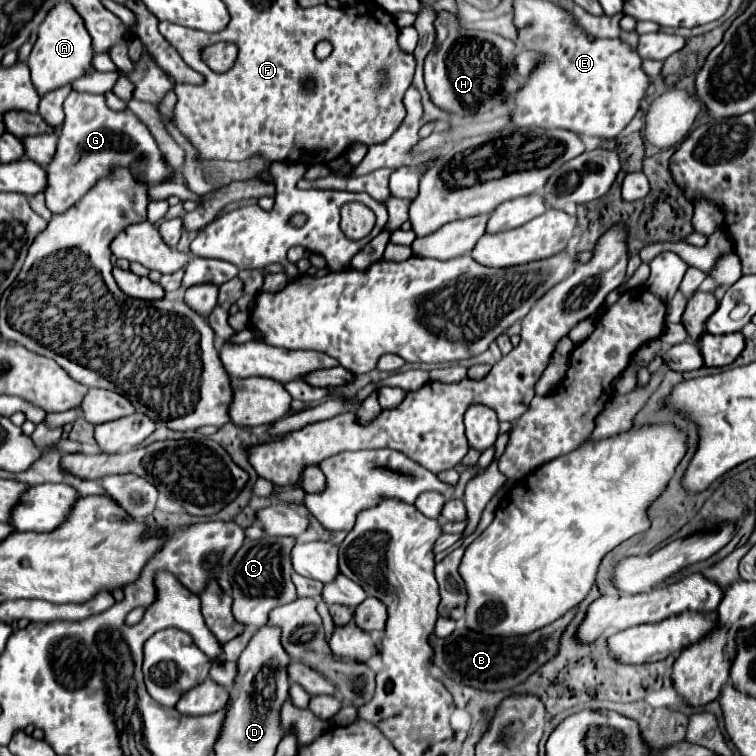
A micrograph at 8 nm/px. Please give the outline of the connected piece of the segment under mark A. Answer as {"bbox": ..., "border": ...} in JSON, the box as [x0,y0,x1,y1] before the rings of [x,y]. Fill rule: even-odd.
{"bbox":[27,2,93,96],"border":[[[67,2],[55,6],[47,14],[45,22],[39,26],[39,38],[33,44],[33,50],[27,60],[31,70],[31,82],[37,94],[43,96],[51,90],[57,90],[81,78],[89,70],[91,58],[93,58],[93,48],[91,48],[89,32],[85,30],[85,24],[81,22],[81,18],[77,18],[77,12],[73,10],[73,6],[69,6]]]}

